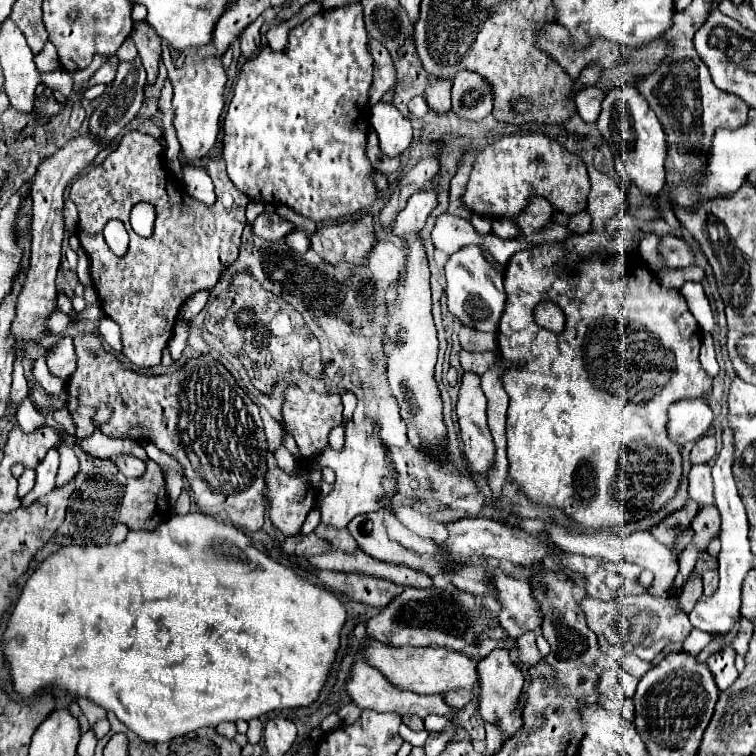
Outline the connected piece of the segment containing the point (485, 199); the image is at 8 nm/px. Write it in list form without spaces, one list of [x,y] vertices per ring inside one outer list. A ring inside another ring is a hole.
[[[539,133],[503,137],[477,155],[461,203],[473,213],[499,219],[503,215],[517,215],[527,205],[525,199],[529,195],[547,197],[549,203],[563,213],[581,213],[587,207],[589,195],[589,175],[583,159]]]

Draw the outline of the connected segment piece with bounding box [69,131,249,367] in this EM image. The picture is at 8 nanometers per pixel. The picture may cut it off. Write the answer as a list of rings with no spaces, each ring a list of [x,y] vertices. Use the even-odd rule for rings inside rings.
[[[129,131],[127,135],[123,135],[119,147],[111,155],[107,155],[107,159],[99,167],[93,167],[87,175],[81,175],[77,181],[73,181],[69,189],[71,201],[79,209],[77,237],[81,241],[81,247],[89,255],[89,273],[91,273],[101,309],[107,317],[111,317],[121,327],[123,355],[137,367],[151,367],[151,347],[167,345],[181,305],[193,293],[211,289],[217,283],[217,275],[221,267],[231,265],[237,259],[239,245],[241,245],[241,231],[247,223],[245,207],[249,203],[249,197],[243,195],[231,182],[226,172],[226,164],[221,157],[215,157],[205,163],[205,169],[215,183],[215,193],[217,193],[215,205],[213,207],[188,207],[193,206],[191,204],[194,198],[177,181],[184,197],[184,207],[179,207],[179,197],[173,197],[173,207],[171,207],[171,199],[167,195],[171,191],[165,189],[165,170],[167,174],[168,168],[161,161],[163,152],[164,148],[159,145],[155,137]],[[141,201],[149,201],[157,207],[157,221],[155,221],[155,229],[151,237],[139,237],[131,229],[131,223],[129,223],[131,209],[135,207],[135,203],[141,203]],[[113,217],[125,221],[125,227],[131,237],[129,251],[125,257],[113,255],[103,239],[103,225],[107,223],[107,219],[113,219]]]

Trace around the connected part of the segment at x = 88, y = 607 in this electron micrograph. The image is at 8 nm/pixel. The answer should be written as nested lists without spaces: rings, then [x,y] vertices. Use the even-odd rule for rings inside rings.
[[[187,513],[171,515],[153,531],[129,531],[127,539],[119,545],[67,545],[41,561],[23,585],[17,605],[9,615],[1,651],[3,663],[11,675],[13,691],[23,699],[33,699],[47,689],[65,693],[73,699],[85,697],[105,711],[113,711],[117,719],[123,721],[141,741],[163,743],[201,727],[215,727],[221,721],[249,721],[275,709],[303,707],[315,701],[335,661],[339,629],[343,627],[345,617],[345,607],[331,591],[309,583],[305,577],[295,575],[293,569],[273,561],[269,555],[259,551],[241,529],[219,523],[215,517],[203,513]],[[119,677],[123,677],[123,697],[119,697]]]

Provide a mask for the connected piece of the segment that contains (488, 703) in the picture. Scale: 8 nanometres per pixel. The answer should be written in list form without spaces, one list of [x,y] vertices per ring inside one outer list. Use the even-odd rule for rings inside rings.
[[[493,649],[479,661],[479,711],[487,723],[497,723],[501,727],[503,737],[511,737],[521,727],[521,717],[513,713],[513,709],[521,697],[523,683],[523,673],[511,661],[507,649]]]

